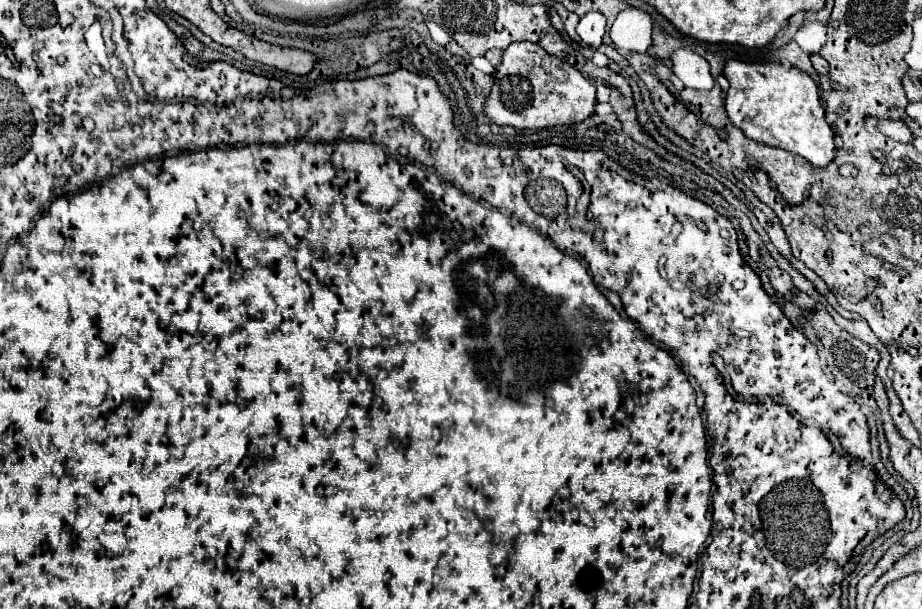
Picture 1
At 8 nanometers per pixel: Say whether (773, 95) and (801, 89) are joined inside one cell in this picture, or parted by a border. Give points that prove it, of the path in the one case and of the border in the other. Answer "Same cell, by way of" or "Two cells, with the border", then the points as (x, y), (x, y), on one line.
Same cell, by way of (787, 94)

